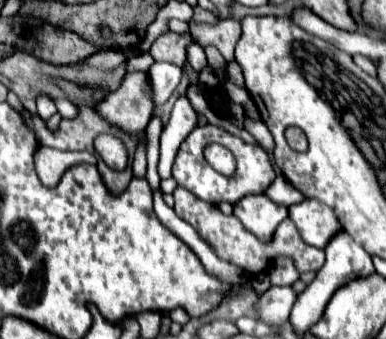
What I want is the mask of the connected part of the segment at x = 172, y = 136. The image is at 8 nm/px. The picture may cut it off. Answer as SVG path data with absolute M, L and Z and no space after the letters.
M181 96L175 102L171 118L161 134L161 158L159 158L159 178L171 178L171 168L175 162L175 154L181 142L197 128L197 114L191 108L189 100Z

